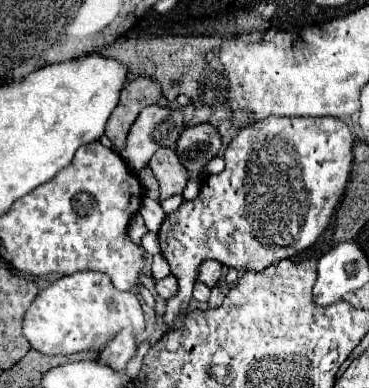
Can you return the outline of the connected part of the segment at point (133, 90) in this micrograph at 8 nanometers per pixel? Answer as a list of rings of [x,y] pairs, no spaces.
[[[149,76],[127,82],[127,88],[123,88],[119,106],[111,114],[111,120],[107,122],[107,128],[105,128],[105,134],[113,142],[113,150],[121,152],[127,146],[129,128],[133,126],[139,112],[145,106],[157,104],[161,98],[163,98],[161,86]]]

